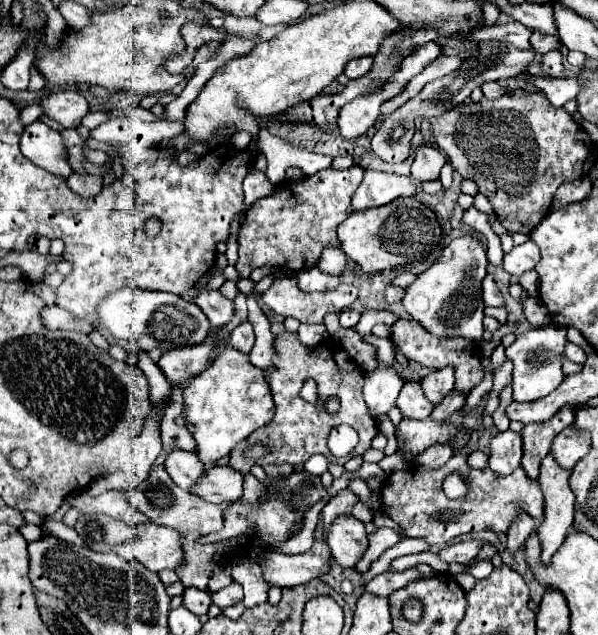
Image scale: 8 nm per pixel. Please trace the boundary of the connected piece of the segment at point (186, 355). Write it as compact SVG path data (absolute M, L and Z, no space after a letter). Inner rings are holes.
M239 292L234 303L236 312L230 323L217 331L209 331L209 337L201 345L193 345L193 349L173 349L161 355L157 365L161 367L163 375L171 379L171 383L189 381L191 377L203 373L209 363L227 347L229 333L248 317L246 296Z

